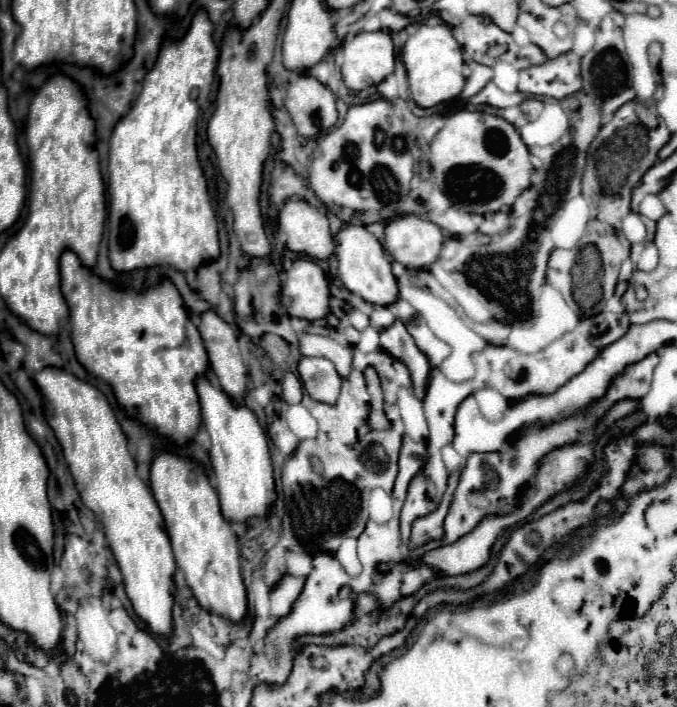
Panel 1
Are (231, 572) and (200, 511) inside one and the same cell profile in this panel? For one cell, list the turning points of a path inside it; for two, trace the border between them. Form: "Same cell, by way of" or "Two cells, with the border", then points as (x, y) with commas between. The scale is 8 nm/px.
Same cell, by way of (216, 539)

